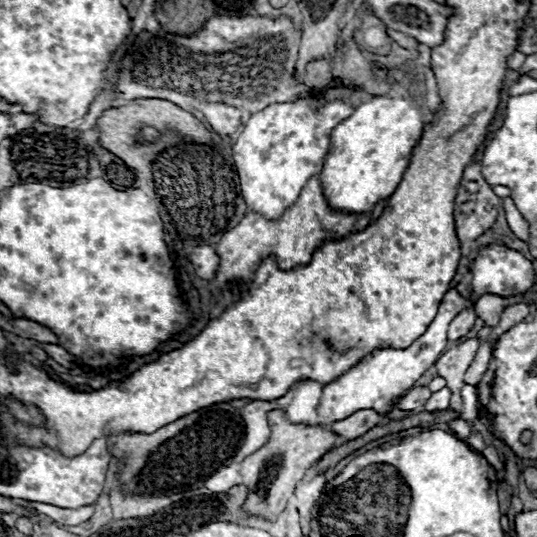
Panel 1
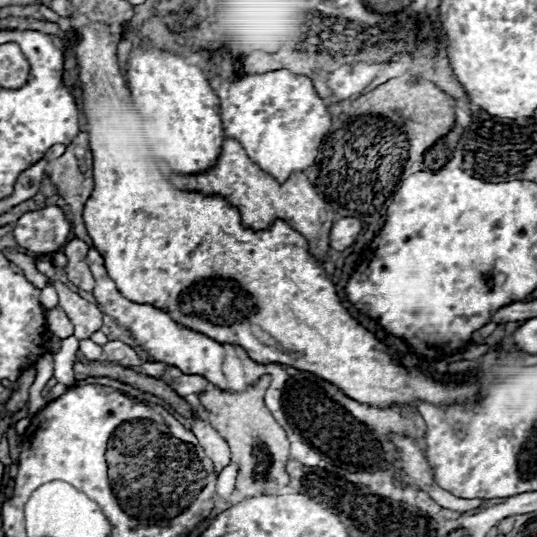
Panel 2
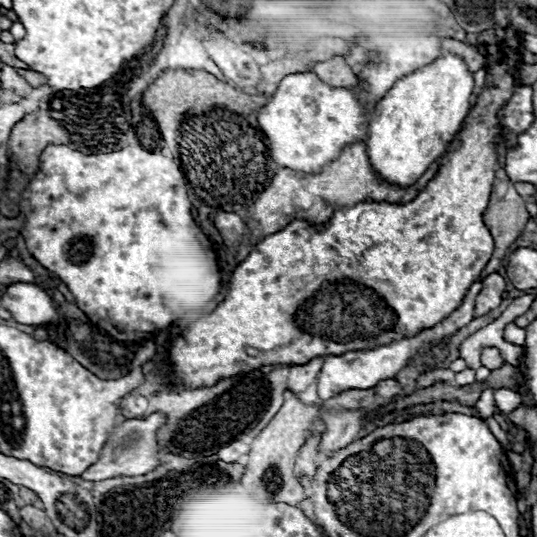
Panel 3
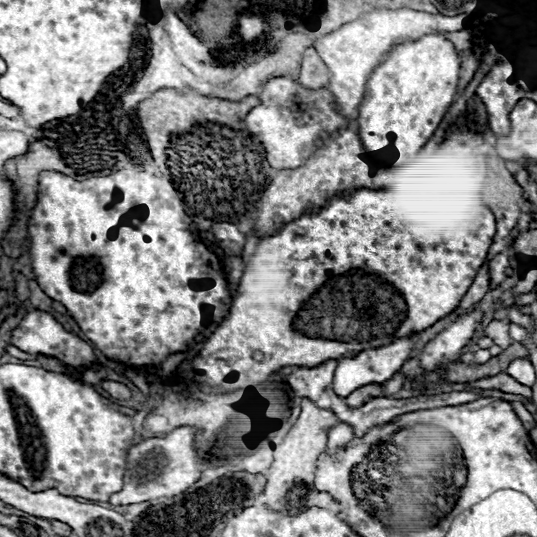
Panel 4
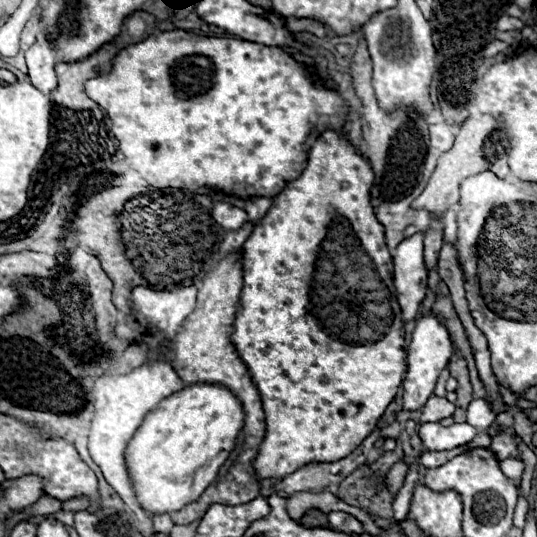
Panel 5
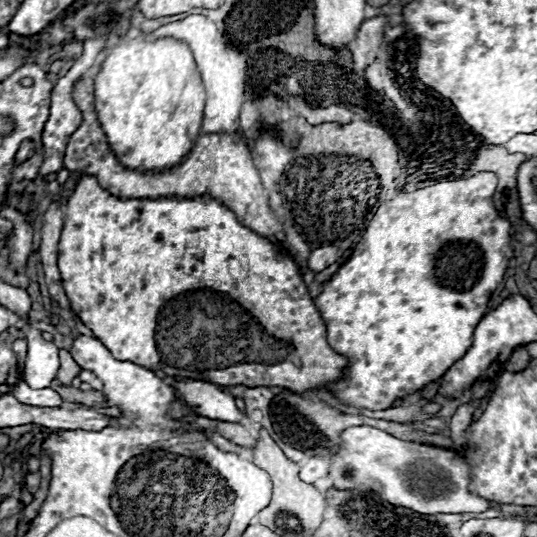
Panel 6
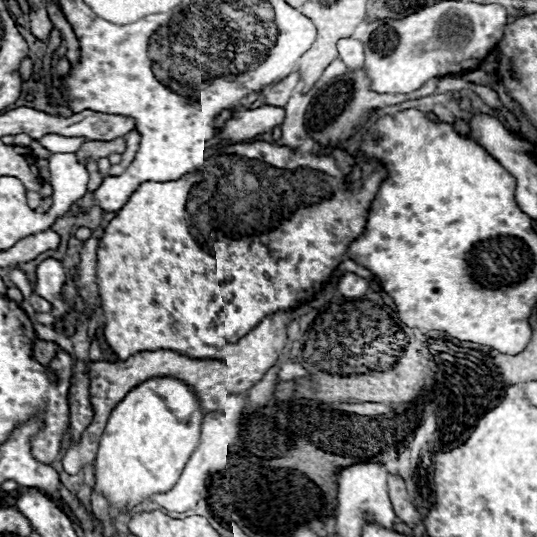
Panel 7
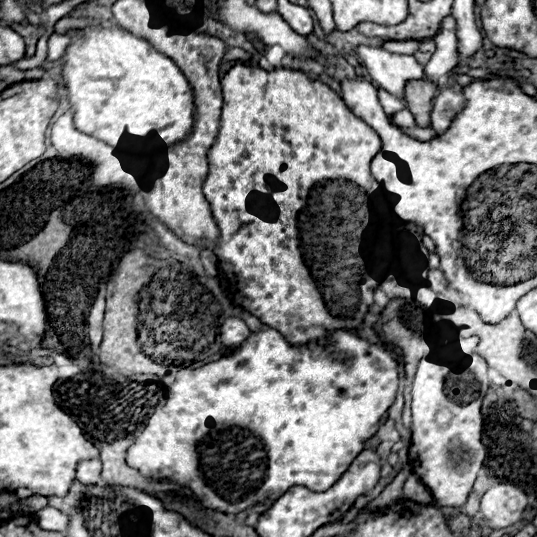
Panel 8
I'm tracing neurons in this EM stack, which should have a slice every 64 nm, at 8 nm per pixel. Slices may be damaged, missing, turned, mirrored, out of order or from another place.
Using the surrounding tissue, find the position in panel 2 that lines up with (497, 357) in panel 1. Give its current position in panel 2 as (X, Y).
(42, 310)

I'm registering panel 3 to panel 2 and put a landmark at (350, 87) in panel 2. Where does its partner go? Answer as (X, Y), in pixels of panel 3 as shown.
(244, 82)

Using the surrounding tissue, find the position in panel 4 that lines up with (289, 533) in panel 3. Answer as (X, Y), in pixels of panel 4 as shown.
(322, 535)

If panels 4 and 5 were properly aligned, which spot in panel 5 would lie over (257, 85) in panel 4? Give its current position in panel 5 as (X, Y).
(108, 311)

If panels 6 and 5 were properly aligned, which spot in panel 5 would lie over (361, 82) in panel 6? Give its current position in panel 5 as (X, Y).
(51, 253)

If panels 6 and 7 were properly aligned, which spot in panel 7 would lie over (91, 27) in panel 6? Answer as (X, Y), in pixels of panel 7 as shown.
(94, 504)

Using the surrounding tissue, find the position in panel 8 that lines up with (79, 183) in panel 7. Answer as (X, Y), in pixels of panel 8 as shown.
(384, 77)

